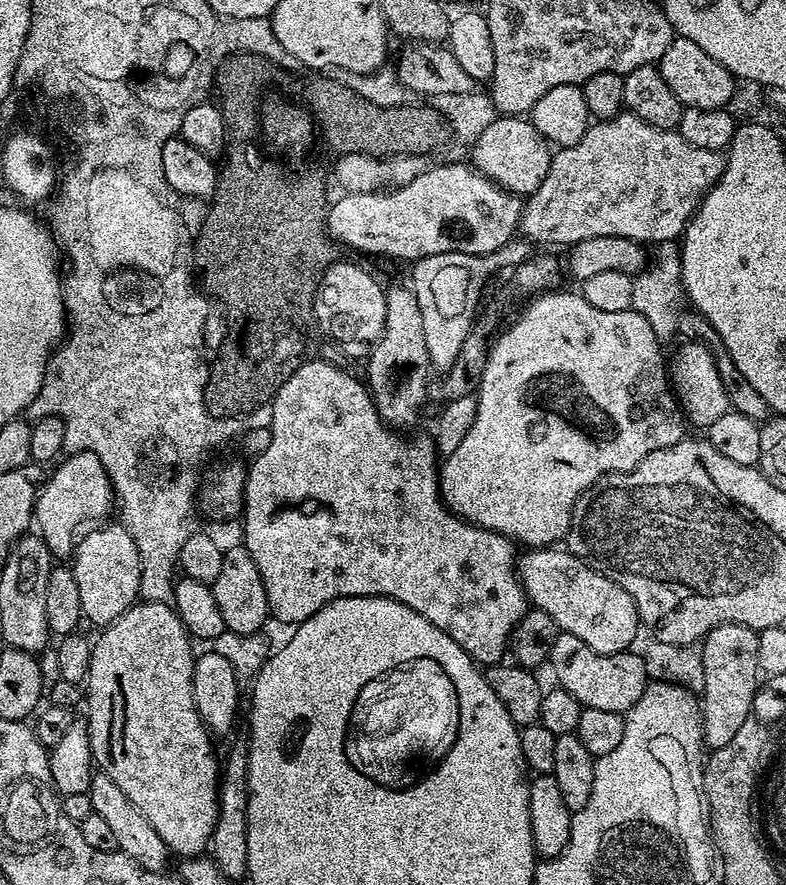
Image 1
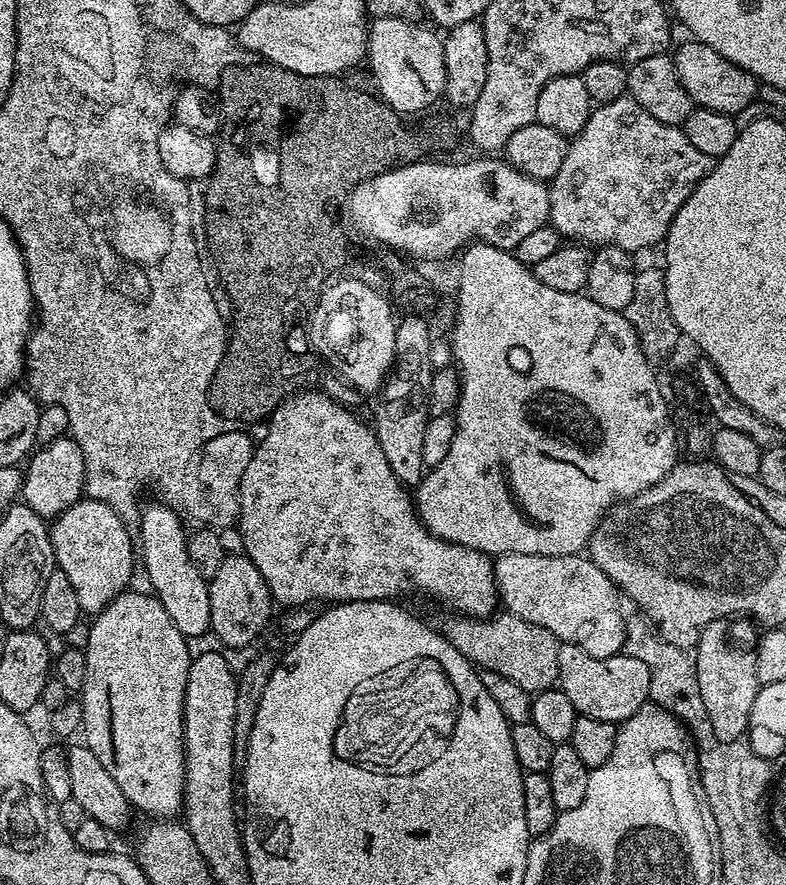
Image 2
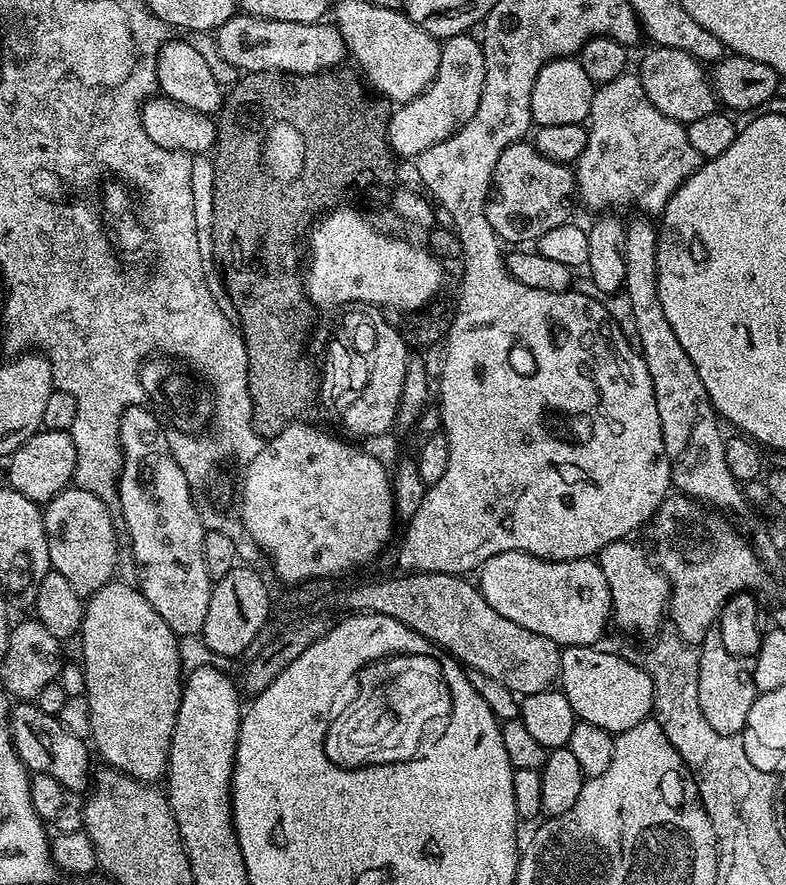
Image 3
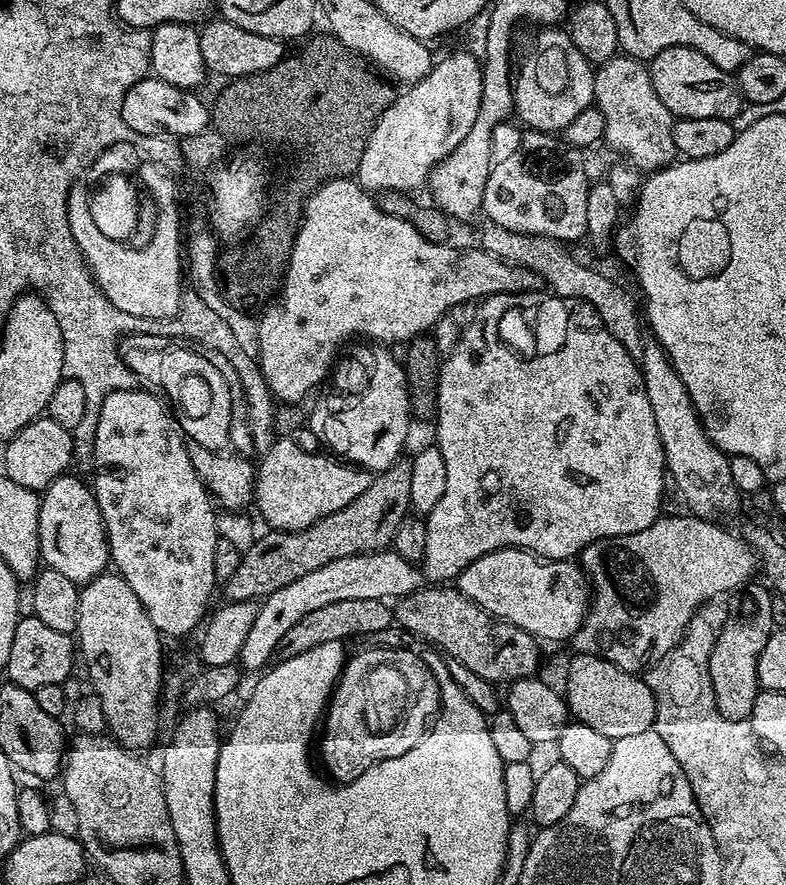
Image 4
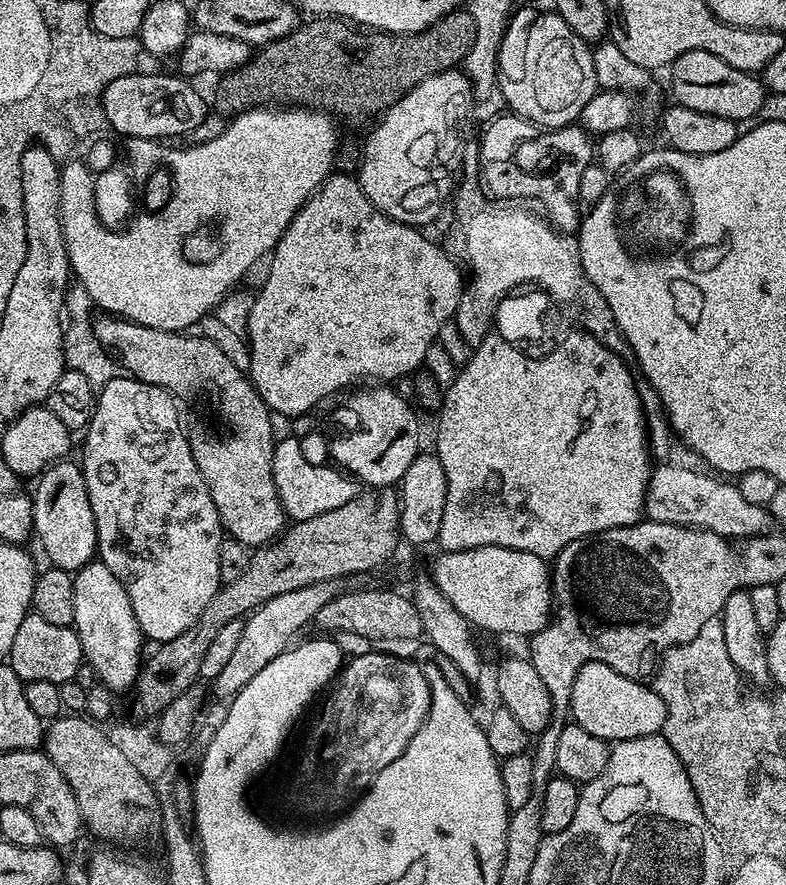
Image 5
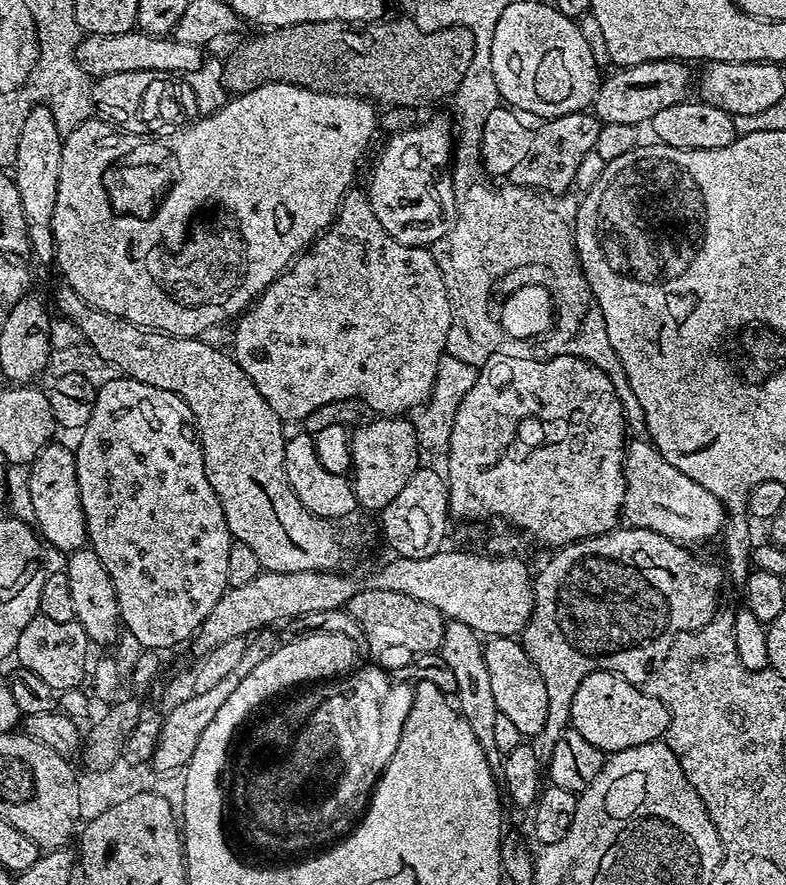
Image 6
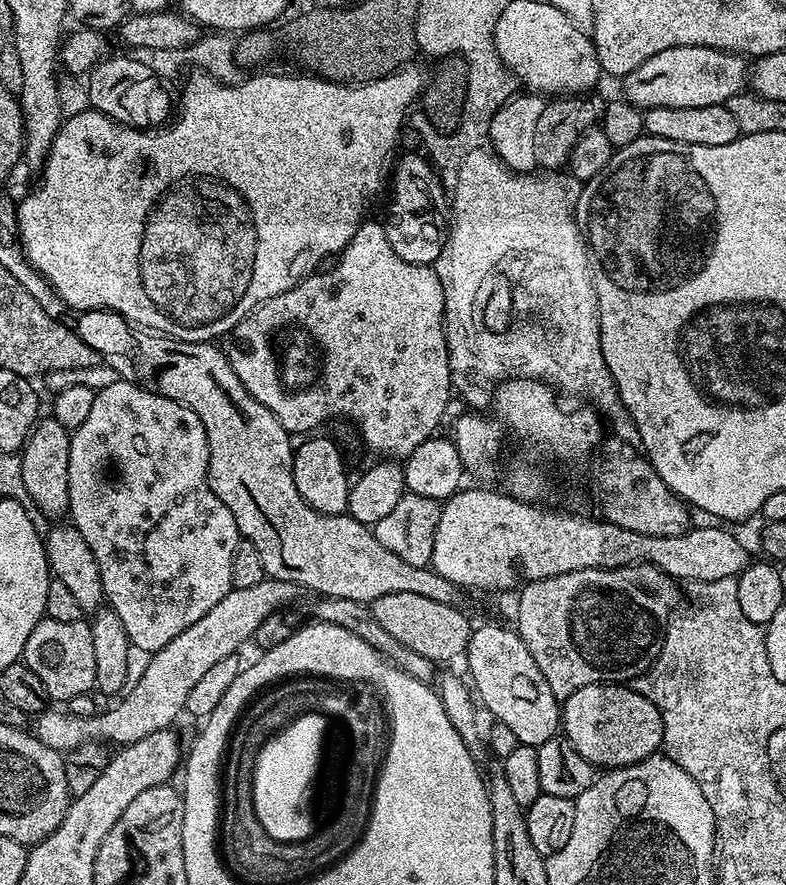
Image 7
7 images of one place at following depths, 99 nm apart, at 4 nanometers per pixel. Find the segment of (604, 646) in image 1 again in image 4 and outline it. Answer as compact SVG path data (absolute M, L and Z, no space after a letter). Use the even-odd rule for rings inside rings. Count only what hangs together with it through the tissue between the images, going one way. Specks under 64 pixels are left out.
M522 548L494 550L478 562L470 562L458 578L458 589L490 615L520 627L540 642L571 641L590 603L590 580L579 563L546 560Z

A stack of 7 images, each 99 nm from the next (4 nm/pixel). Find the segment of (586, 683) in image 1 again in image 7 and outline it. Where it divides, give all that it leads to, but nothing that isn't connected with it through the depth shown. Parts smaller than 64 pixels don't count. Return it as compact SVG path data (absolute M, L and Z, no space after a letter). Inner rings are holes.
M601 682L582 686L582 690L574 690L570 698L562 704L562 732L566 739L597 769L611 770L625 768L653 755L664 743L664 723L660 710L647 696L636 691L632 686L621 686L616 682Z

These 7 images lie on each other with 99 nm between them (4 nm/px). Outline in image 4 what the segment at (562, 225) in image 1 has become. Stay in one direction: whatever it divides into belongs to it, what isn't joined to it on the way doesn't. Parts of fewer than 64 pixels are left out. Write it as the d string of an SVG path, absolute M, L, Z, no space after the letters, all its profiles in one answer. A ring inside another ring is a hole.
M617 54L610 62L595 69L592 81L592 98L604 119L603 143L609 144L621 157L627 158L631 165L641 173L651 174L666 168L677 159L672 125L674 117L650 82L647 67L641 61L627 54Z

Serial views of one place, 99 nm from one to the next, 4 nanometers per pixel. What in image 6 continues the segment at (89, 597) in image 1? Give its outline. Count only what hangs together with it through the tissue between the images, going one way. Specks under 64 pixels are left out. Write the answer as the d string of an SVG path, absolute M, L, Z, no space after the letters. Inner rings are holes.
M59 442L50 443L32 461L29 472L30 495L36 520L34 524L43 543L53 544L63 554L71 554L85 547L88 544L88 527L82 510L82 498L78 494L75 451Z

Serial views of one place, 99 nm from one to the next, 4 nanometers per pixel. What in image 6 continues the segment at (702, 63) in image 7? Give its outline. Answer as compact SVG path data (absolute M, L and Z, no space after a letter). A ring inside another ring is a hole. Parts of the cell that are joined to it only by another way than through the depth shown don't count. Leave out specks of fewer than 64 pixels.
M655 60L638 66L613 71L613 76L605 75L596 92L594 115L601 125L624 123L637 126L647 125L666 106L685 103L689 99L688 87L693 87L694 72L682 60Z

